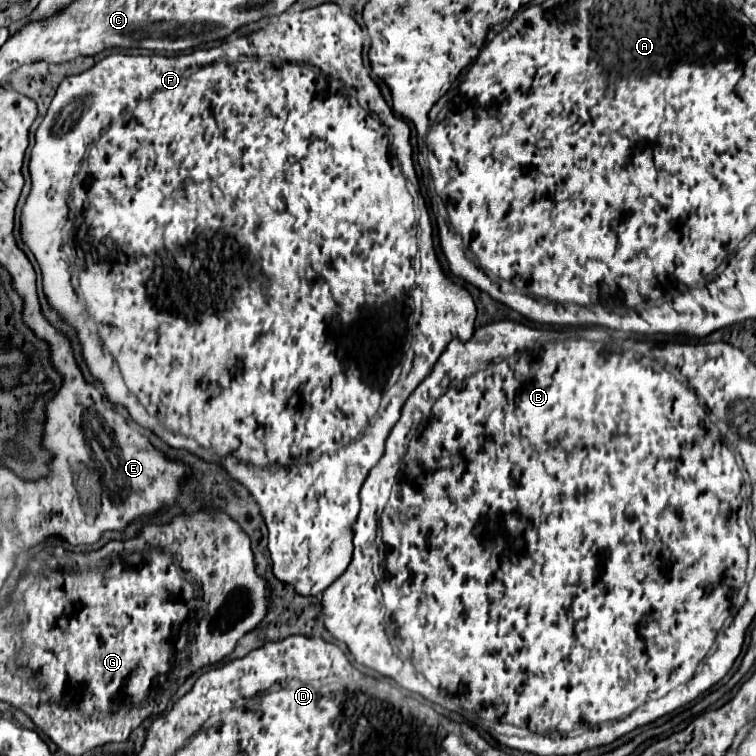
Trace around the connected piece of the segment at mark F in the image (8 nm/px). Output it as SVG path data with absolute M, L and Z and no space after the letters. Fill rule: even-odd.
M322 3L318 7L306 9L300 15L280 15L280 19L270 23L268 27L258 29L250 35L240 35L212 49L194 49L190 53L180 55L112 53L88 71L66 77L60 83L46 117L36 129L36 143L32 147L32 157L28 163L32 189L22 207L20 217L22 241L28 245L28 249L34 253L40 265L42 287L48 305L60 315L60 319L66 325L78 331L82 357L88 369L92 369L92 375L98 381L102 381L108 401L126 407L132 421L140 423L140 427L144 429L150 429L174 449L186 449L196 455L198 443L204 449L200 459L212 461L212 453L222 457L218 459L218 465L222 465L234 481L242 483L260 507L260 515L268 527L268 549L274 563L274 575L280 581L292 585L300 595L314 597L320 597L322 591L346 571L352 559L352 525L356 523L360 509L358 493L364 479L368 477L368 471L384 455L382 445L400 418L402 406L418 387L418 383L430 373L430 369L434 369L436 361L440 359L440 355L452 339L468 341L472 337L476 319L476 305L472 301L472 295L462 285L454 283L438 263L432 245L430 219L420 221L416 225L414 201L404 181L404 177L408 181L418 181L412 167L408 125L400 117L392 115L389 105L386 105L386 109L376 109L376 105L368 101L366 109L358 99L358 93L362 89L364 97L378 99L382 103L381 91L370 77L370 45L370 37L365 27L363 29L350 15L344 15L336 3ZM380 121L390 129L392 145L396 147L396 141L400 141L400 165L396 157L392 157L392 149L388 149L388 131L384 129L384 125L380 125ZM70 192L76 217L70 245L80 253L82 259L78 283L90 319L94 319L100 325L98 335L102 345L80 323L82 307L76 303L76 293L70 283L70 265L66 263L62 253L62 227L68 215ZM406 291L409 291L413 309L408 309L410 305L402 297L406 295ZM396 313L413 313L416 317L414 325L398 327L394 319Z

